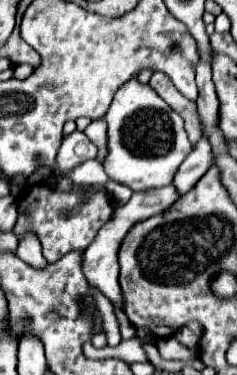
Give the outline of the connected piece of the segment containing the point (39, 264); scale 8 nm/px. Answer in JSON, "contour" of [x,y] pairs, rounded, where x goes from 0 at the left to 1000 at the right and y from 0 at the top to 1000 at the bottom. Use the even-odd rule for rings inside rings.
{"contour":[[[135,624],[101,629],[101,640],[84,640],[68,677],[84,693],[118,699],[118,709],[152,709],[160,720],[186,720],[186,709],[203,709],[203,699],[177,688],[177,656],[169,656],[160,635]]]}

